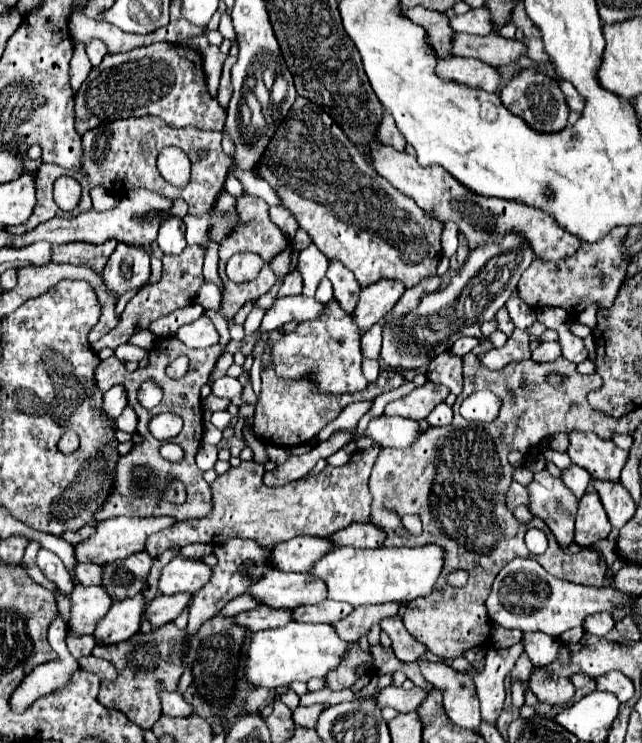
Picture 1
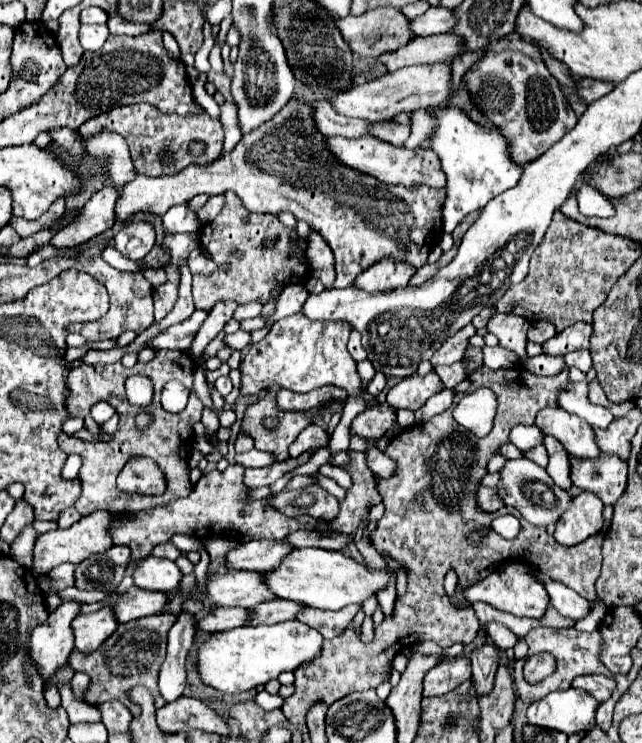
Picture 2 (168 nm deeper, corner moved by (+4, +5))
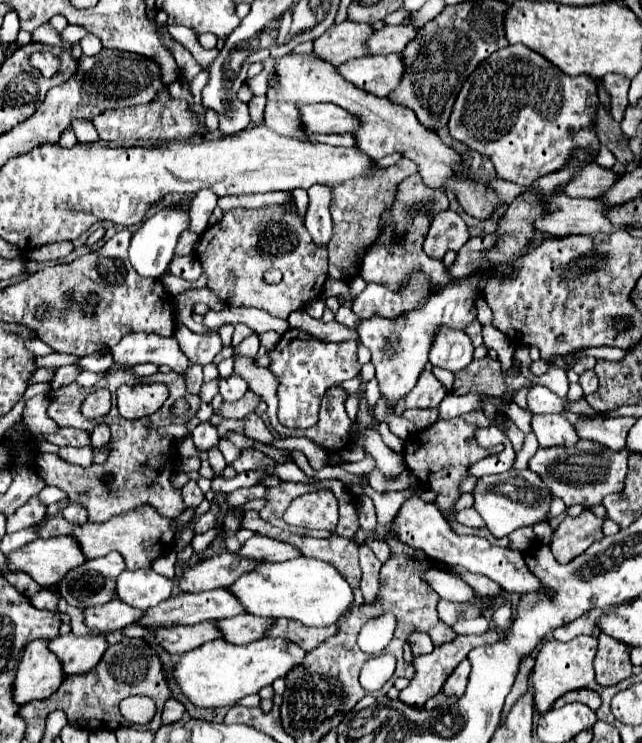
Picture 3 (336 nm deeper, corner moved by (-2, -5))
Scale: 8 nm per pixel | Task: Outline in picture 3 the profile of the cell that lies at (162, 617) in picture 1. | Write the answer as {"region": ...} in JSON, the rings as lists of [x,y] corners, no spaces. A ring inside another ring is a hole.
{"region":[[[114,598],[112,602],[104,606],[94,606],[94,608],[84,610],[84,614],[86,614],[86,626],[90,630],[108,634],[108,632],[124,630],[126,626],[138,622],[146,612],[136,610],[128,606],[126,602],[120,602],[120,598]]]}

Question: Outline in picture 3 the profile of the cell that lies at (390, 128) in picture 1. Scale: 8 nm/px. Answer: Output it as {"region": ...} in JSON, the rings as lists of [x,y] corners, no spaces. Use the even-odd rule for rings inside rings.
{"region":[[[268,102],[264,110],[264,120],[266,120],[266,126],[280,136],[296,138],[302,142],[308,142],[312,136],[312,132],[308,132],[304,122],[300,120],[300,110],[292,104]]]}

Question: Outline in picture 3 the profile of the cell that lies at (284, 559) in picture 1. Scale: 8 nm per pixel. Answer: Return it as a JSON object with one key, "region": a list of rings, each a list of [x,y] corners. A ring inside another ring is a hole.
{"region":[[[228,552],[220,556],[210,556],[184,570],[180,588],[184,592],[204,592],[204,590],[214,590],[214,588],[228,588],[242,574],[252,572],[258,564],[260,564],[258,560],[252,562],[252,558],[240,558]]]}

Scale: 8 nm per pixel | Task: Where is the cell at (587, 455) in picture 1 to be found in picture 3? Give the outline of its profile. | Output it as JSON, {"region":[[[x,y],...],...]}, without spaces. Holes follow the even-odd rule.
{"region":[[[534,414],[532,430],[542,448],[576,446],[580,442],[576,428],[562,414]]]}

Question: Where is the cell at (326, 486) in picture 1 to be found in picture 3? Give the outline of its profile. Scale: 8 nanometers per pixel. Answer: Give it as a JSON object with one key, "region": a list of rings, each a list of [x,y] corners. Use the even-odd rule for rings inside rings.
{"region":[[[212,504],[212,508],[198,516],[198,518],[190,518],[188,522],[184,524],[176,524],[172,526],[172,518],[166,518],[162,514],[158,514],[158,510],[154,506],[138,506],[126,514],[120,514],[116,518],[110,518],[108,522],[102,522],[102,524],[84,524],[84,526],[72,526],[70,522],[64,522],[62,514],[56,514],[54,518],[42,522],[42,530],[40,530],[40,536],[42,538],[50,538],[50,536],[64,536],[64,534],[70,534],[70,536],[80,536],[82,534],[90,534],[90,542],[86,538],[86,546],[90,548],[90,558],[100,558],[112,550],[120,552],[126,560],[126,566],[128,570],[140,570],[140,568],[152,568],[152,562],[156,558],[160,558],[160,554],[166,552],[166,548],[170,550],[172,548],[172,542],[186,530],[186,528],[192,528],[194,534],[204,534],[212,528],[218,526],[218,520],[220,520],[220,504]]]}

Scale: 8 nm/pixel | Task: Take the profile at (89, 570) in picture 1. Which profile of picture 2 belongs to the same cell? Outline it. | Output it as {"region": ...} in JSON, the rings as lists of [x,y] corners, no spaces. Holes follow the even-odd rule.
{"region":[[[60,564],[58,568],[52,568],[46,578],[38,580],[38,586],[46,594],[48,590],[64,590],[68,586],[74,586],[74,564]]]}

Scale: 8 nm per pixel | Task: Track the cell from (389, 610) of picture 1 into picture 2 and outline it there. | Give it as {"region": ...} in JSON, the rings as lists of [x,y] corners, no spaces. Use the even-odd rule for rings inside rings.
{"region":[[[350,604],[338,612],[330,612],[330,610],[316,610],[316,608],[302,608],[302,612],[298,612],[296,620],[302,620],[302,624],[308,624],[310,628],[316,628],[326,640],[340,636],[344,632],[344,628],[350,624],[350,620],[356,616],[356,612],[360,610],[358,604]]]}

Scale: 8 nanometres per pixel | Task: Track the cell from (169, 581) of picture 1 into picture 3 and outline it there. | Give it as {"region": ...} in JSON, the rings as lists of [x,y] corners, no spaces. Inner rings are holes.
{"region":[[[126,570],[116,580],[118,598],[140,610],[154,608],[160,602],[168,600],[174,592],[174,586],[176,586],[174,580],[154,570],[136,570],[136,572]]]}

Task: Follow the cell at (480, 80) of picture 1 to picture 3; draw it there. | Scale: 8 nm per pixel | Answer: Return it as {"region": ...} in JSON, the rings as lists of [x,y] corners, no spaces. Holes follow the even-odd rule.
{"region":[[[312,104],[312,106],[300,106],[300,114],[304,120],[304,126],[316,134],[344,134],[344,132],[356,132],[362,122],[356,114],[350,110],[338,106],[338,104]]]}

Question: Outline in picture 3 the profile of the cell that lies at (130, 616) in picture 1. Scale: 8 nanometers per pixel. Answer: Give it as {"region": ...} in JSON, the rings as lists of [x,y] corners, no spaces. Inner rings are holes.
{"region":[[[70,632],[66,636],[56,636],[50,648],[64,662],[64,674],[86,674],[104,656],[108,640],[104,634],[76,636]]]}

